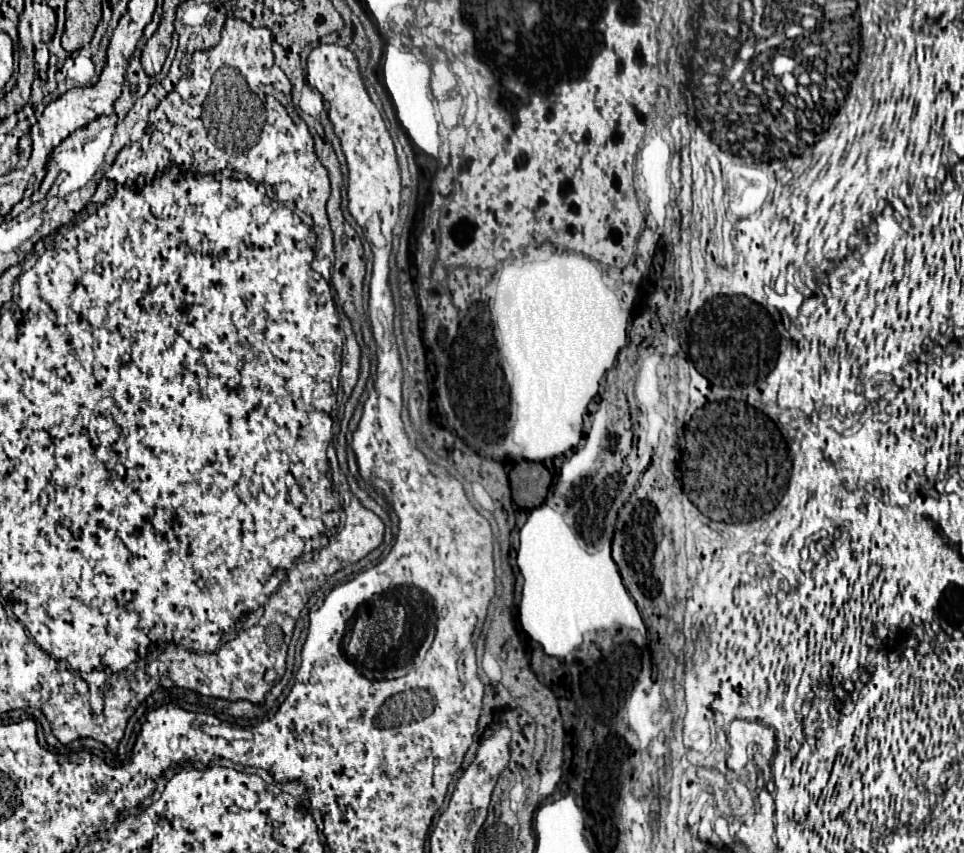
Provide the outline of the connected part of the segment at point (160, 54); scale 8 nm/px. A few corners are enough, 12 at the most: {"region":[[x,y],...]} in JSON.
{"region":[[170,36],[146,42],[142,68],[156,76],[170,50]]}

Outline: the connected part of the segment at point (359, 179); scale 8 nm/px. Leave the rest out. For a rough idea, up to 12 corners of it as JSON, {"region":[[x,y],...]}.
{"region":[[322,44],[306,80],[348,162],[348,212],[390,242],[400,168],[356,56]]}

